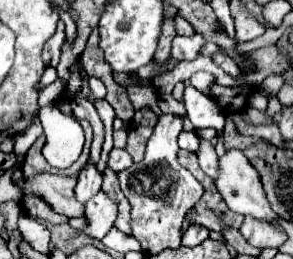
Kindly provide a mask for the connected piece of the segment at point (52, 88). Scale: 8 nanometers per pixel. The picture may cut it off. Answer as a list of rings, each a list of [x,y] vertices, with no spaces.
[[[56,79],[54,83],[50,83],[46,89],[42,89],[40,91],[40,99],[38,99],[38,105],[40,107],[44,107],[44,105],[48,105],[48,103],[54,103],[60,95],[62,95],[62,81],[60,79]]]

